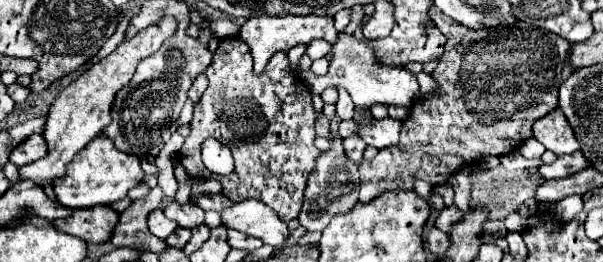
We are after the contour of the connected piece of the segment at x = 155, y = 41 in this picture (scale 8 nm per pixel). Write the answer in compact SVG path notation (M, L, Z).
M162 18L160 24L148 26L148 28L140 30L132 40L122 42L110 56L100 60L96 66L92 66L90 70L80 74L68 88L64 88L52 102L48 116L46 116L44 132L42 132L46 144L48 144L48 154L32 164L20 166L18 180L32 180L40 188L44 188L44 186L48 186L48 184L52 186L56 180L64 178L66 166L72 162L72 158L90 140L100 136L102 130L110 124L110 106L114 102L114 96L120 88L124 88L130 82L138 62L142 58L150 56L152 52L156 52L162 46L162 42L168 40L174 32L176 32L174 18Z

